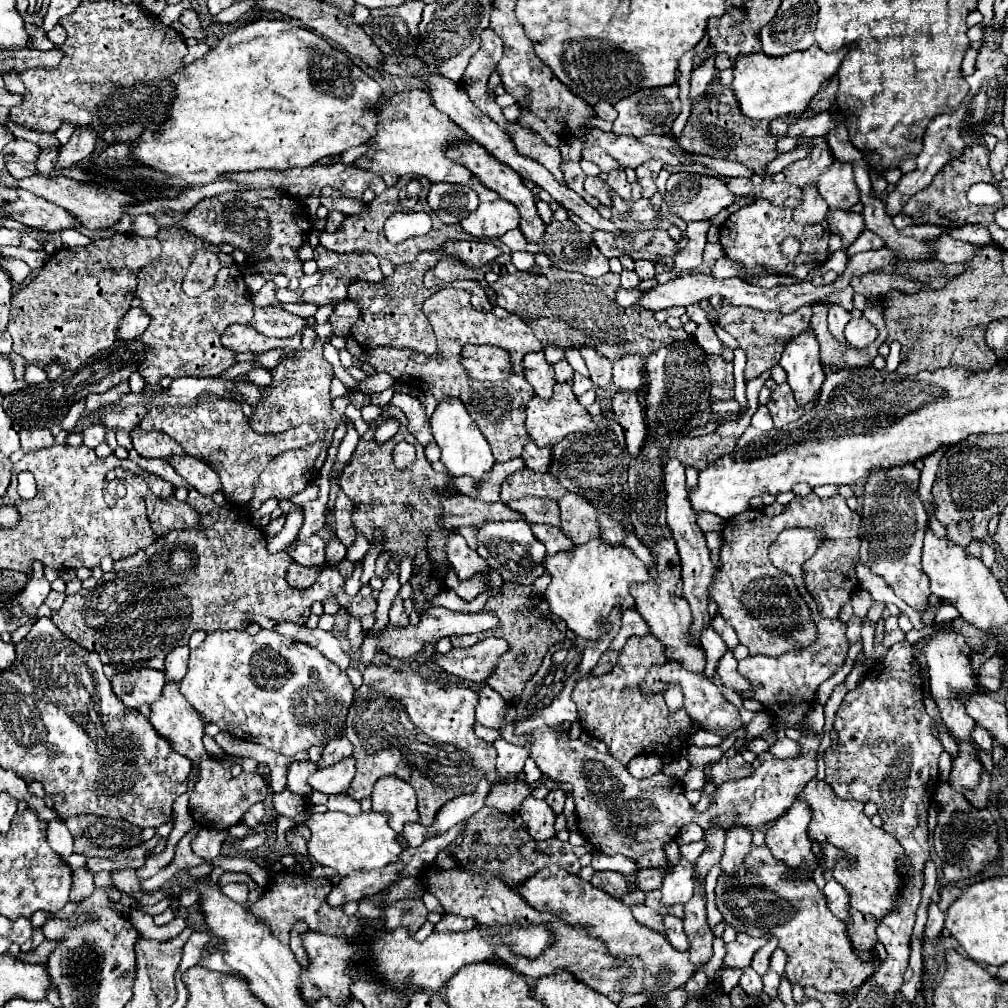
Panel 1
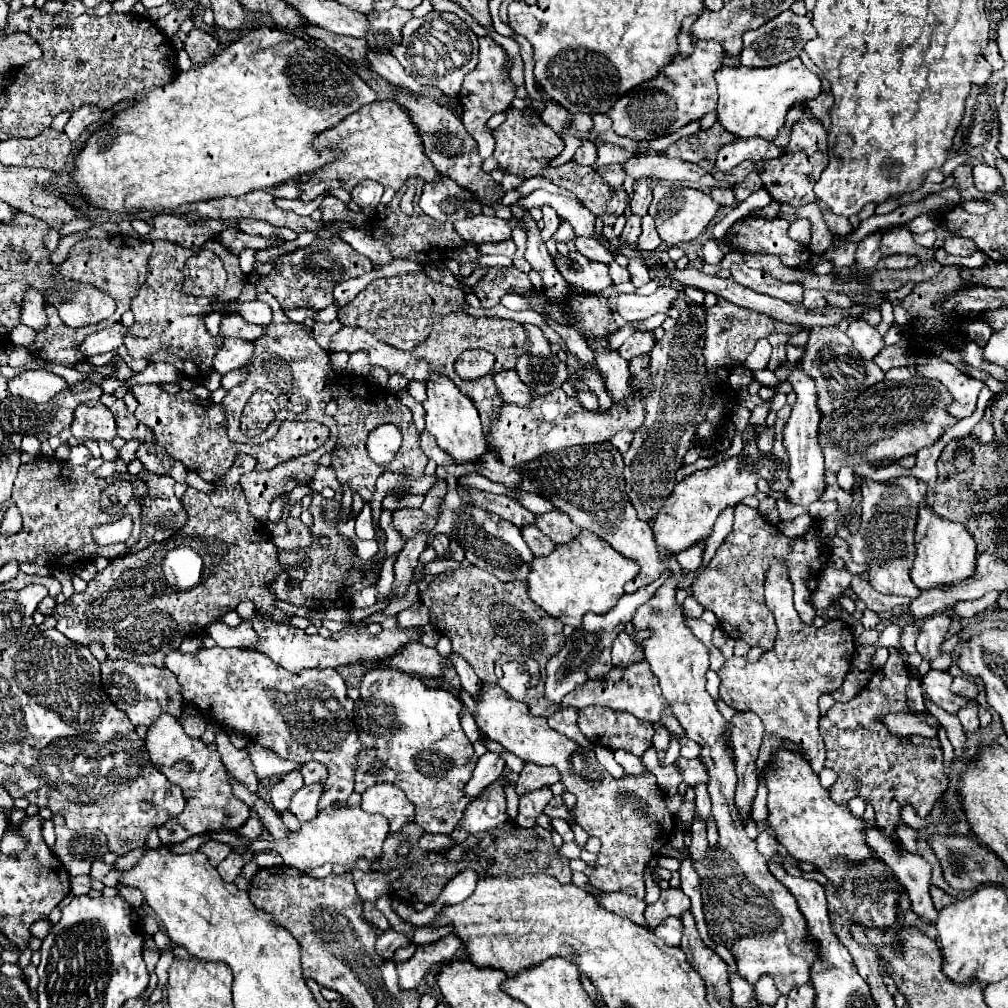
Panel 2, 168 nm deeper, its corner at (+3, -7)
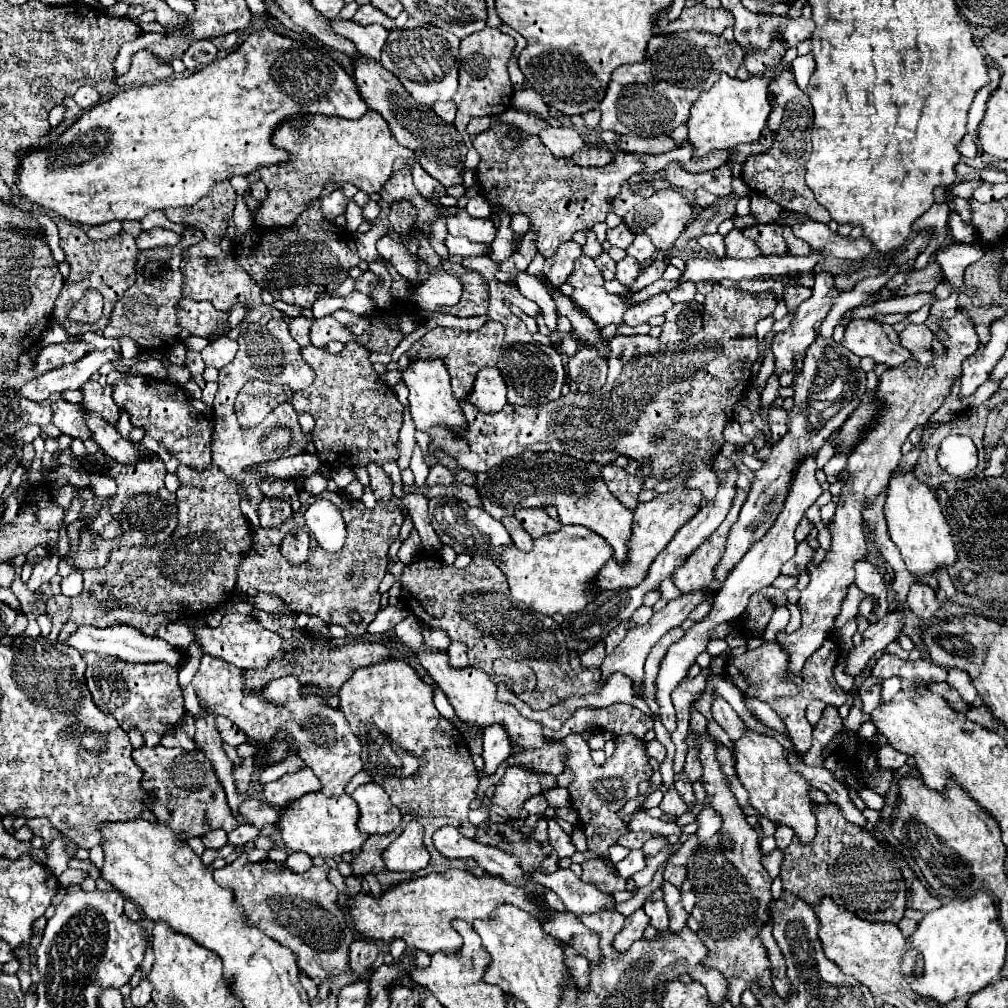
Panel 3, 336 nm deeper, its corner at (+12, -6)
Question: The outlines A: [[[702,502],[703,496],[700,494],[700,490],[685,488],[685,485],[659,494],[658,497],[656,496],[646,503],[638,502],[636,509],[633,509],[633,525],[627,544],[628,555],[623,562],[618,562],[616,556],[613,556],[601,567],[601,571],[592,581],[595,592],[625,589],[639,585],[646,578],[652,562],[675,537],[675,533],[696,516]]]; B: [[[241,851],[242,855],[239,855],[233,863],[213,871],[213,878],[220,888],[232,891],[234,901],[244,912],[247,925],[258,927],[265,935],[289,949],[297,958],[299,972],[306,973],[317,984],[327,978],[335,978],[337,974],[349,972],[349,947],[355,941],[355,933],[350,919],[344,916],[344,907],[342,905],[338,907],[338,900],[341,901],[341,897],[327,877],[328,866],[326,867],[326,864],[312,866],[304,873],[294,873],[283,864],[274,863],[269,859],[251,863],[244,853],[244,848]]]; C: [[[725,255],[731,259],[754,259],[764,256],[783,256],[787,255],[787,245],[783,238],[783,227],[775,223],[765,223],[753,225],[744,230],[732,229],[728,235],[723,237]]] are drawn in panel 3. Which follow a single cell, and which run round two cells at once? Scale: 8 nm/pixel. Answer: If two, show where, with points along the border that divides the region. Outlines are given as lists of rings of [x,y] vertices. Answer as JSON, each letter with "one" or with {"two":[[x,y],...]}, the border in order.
{"A":"one","B":"one","C":{"two":[[743,230],[742,233],[756,245],[761,254]]}}

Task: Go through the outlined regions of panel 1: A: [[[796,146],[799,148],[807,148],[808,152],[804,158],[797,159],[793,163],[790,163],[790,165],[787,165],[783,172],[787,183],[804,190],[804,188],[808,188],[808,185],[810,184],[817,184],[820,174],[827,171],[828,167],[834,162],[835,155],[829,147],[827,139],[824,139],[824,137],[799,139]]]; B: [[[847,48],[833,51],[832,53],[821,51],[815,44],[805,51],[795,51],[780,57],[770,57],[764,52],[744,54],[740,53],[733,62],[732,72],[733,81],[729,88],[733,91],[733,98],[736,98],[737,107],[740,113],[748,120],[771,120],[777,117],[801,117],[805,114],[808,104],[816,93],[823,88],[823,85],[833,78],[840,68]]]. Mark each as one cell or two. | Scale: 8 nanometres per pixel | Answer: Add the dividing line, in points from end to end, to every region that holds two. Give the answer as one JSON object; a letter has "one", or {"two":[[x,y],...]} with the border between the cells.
{"A":"one","B":"one"}

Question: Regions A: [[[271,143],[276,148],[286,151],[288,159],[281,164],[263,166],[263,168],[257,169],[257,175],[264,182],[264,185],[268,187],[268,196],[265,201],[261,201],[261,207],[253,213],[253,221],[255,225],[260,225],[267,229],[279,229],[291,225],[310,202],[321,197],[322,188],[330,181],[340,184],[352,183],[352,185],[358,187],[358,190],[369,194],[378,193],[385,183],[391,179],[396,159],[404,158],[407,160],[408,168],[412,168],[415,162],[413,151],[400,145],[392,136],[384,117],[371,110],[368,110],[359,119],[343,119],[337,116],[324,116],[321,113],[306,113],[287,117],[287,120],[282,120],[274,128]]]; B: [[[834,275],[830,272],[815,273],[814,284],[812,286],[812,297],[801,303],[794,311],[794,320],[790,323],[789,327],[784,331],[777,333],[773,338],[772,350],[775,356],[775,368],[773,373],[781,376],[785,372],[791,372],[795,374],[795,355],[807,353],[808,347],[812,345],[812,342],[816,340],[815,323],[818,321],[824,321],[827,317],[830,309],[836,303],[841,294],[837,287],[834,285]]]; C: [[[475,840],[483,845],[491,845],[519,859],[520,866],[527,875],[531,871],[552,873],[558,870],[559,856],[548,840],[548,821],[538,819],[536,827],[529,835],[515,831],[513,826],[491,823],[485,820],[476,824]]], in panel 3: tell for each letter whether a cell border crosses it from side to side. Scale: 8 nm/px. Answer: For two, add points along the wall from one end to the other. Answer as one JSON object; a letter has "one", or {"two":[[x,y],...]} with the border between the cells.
{"A":"one","B":"one","C":"one"}

